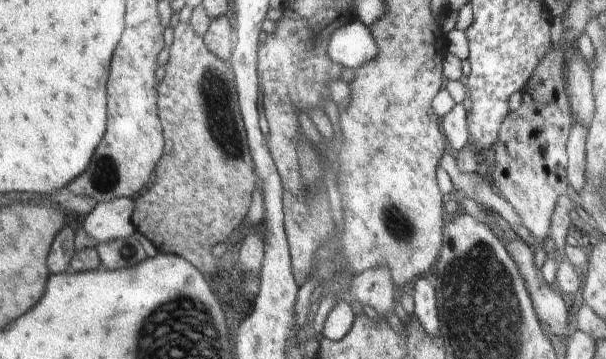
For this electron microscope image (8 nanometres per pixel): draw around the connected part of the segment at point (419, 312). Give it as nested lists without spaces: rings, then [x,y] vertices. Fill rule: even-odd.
[[[420,278],[414,283],[415,313],[431,337],[437,338],[441,335],[441,313],[437,303],[437,289],[427,281]]]

